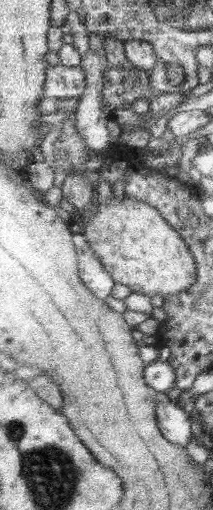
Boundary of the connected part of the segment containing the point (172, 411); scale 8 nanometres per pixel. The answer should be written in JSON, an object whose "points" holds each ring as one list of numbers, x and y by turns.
{"points":[[165,393,158,396,156,414,159,428,167,440,187,449,194,436,192,426,190,426,193,414,186,413,181,403,172,403]]}

